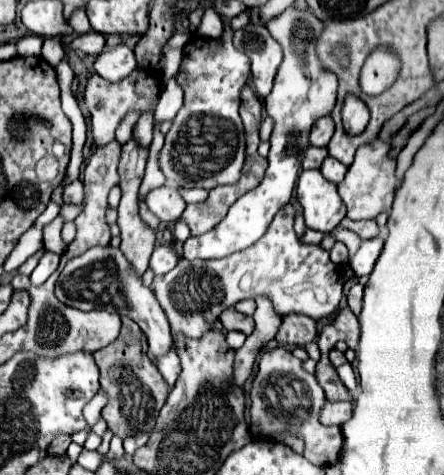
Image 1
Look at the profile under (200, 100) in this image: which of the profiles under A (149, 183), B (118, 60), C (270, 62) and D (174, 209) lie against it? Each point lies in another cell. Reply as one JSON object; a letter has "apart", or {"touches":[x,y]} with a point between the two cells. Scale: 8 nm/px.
{"A":{"touches":[158,163]},"B":"apart","C":{"touches":[243,53]},"D":{"touches":[172,186]}}

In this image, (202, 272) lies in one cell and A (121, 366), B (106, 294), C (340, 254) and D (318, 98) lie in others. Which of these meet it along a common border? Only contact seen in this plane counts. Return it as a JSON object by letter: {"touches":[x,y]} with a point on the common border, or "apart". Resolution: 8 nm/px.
{"A":{"touches":[160,374]},"B":{"touches":[167,321]},"C":{"touches":[334,262]},"D":{"touches":[239,250]}}

